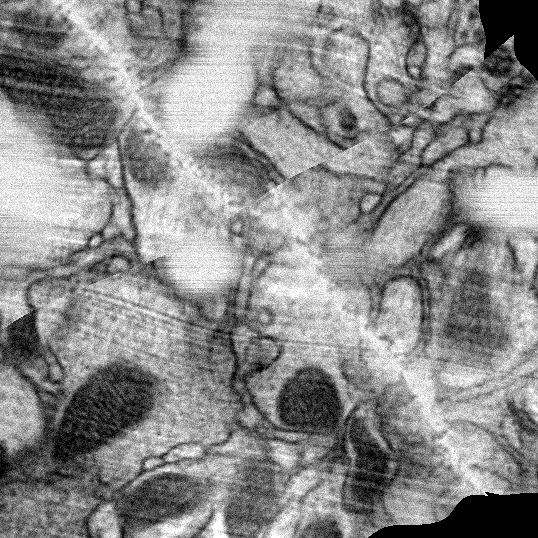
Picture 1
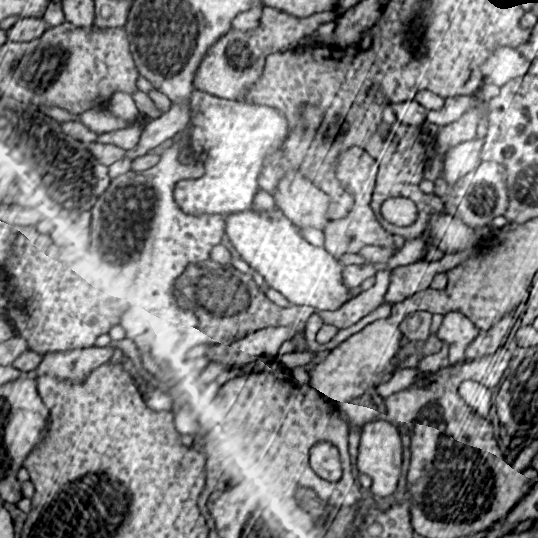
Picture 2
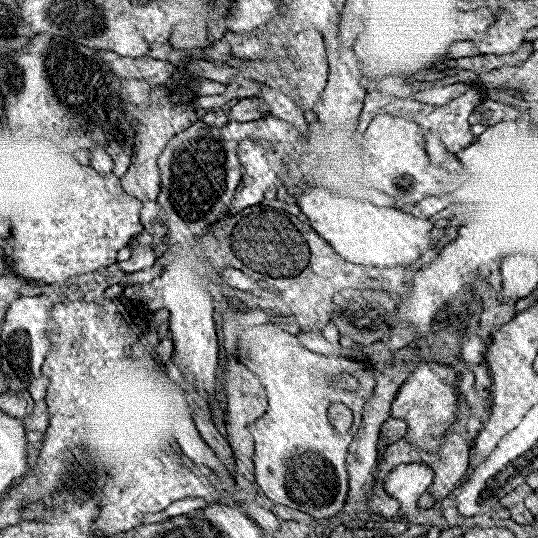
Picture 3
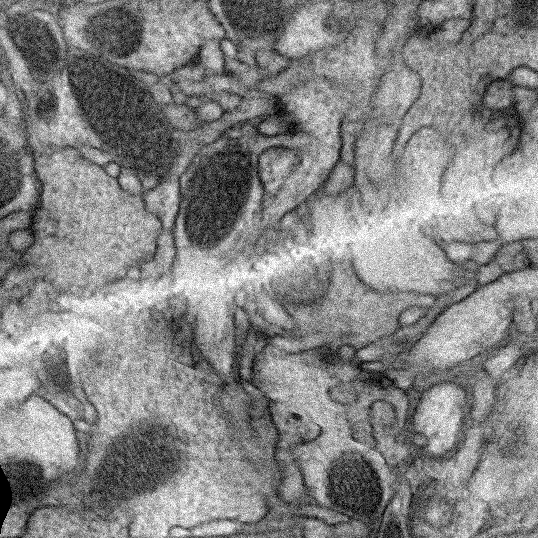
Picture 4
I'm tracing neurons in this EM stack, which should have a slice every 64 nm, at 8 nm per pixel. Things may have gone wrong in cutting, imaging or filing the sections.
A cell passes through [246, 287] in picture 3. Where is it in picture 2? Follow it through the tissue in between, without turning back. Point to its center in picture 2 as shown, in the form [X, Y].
[144, 242]

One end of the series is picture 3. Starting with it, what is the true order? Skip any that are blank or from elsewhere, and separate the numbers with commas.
3, 4, 1, 2

